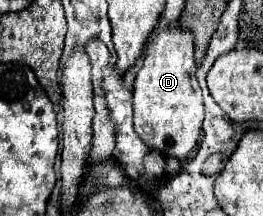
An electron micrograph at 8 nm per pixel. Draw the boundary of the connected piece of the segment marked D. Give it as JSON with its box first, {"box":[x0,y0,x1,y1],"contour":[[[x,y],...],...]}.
{"box":[134,27,204,159],"contour":[[[170,27],[168,31],[160,31],[148,43],[144,65],[136,75],[134,81],[134,131],[138,137],[152,149],[158,149],[166,157],[186,159],[190,151],[198,145],[202,121],[204,121],[204,107],[200,87],[196,85],[196,63],[194,63],[194,39],[192,33],[182,31],[180,27]]]}

